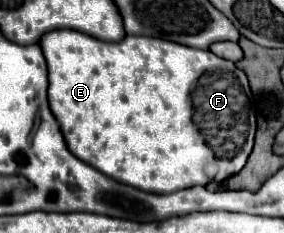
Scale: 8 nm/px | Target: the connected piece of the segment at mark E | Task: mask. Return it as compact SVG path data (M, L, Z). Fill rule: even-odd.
M75 29L49 31L41 37L39 45L49 67L49 105L61 125L67 147L75 157L95 167L97 171L141 191L173 193L195 185L207 185L209 181L221 183L245 167L249 153L239 153L231 161L215 157L213 149L207 147L203 135L193 123L193 103L191 103L191 91L195 89L197 79L205 71L215 69L235 71L237 77L241 77L243 91L251 97L247 75L241 69L237 69L235 63L217 57L209 49L203 51L195 47L185 47L165 39L127 35L117 43L107 43L91 35L83 35L81 31ZM209 163L217 167L213 179L205 175L205 167Z

